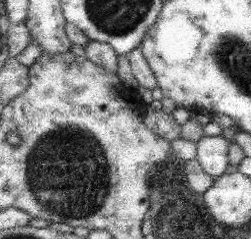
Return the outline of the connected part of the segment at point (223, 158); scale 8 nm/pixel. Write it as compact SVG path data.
M202 136L196 142L195 160L205 174L212 177L223 175L228 165L228 146L231 141L219 136Z

